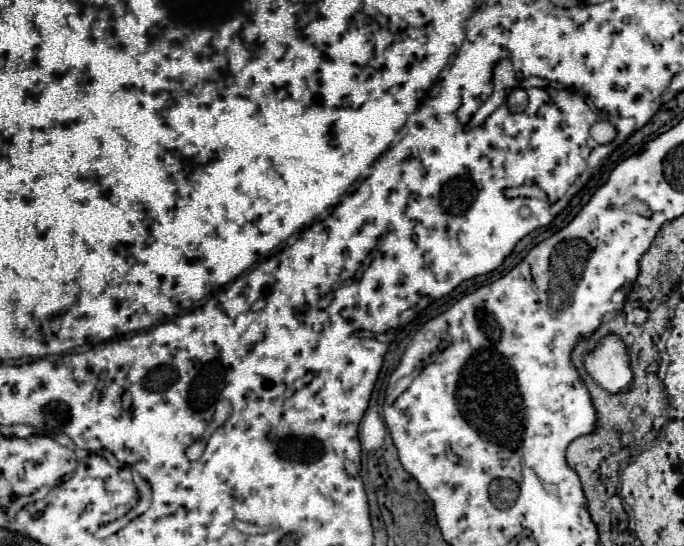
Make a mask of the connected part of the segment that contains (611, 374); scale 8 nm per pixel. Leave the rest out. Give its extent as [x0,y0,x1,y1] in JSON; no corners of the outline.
[584,335,634,393]

